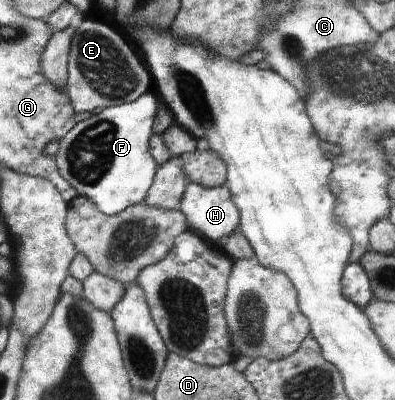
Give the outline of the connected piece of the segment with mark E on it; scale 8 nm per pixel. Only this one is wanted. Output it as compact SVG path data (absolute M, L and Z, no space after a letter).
M81 18L77 21L75 35L71 38L68 57L67 92L75 113L105 109L109 106L135 101L149 90L153 77L139 61L127 39L121 36L110 24L109 20L92 20Z

